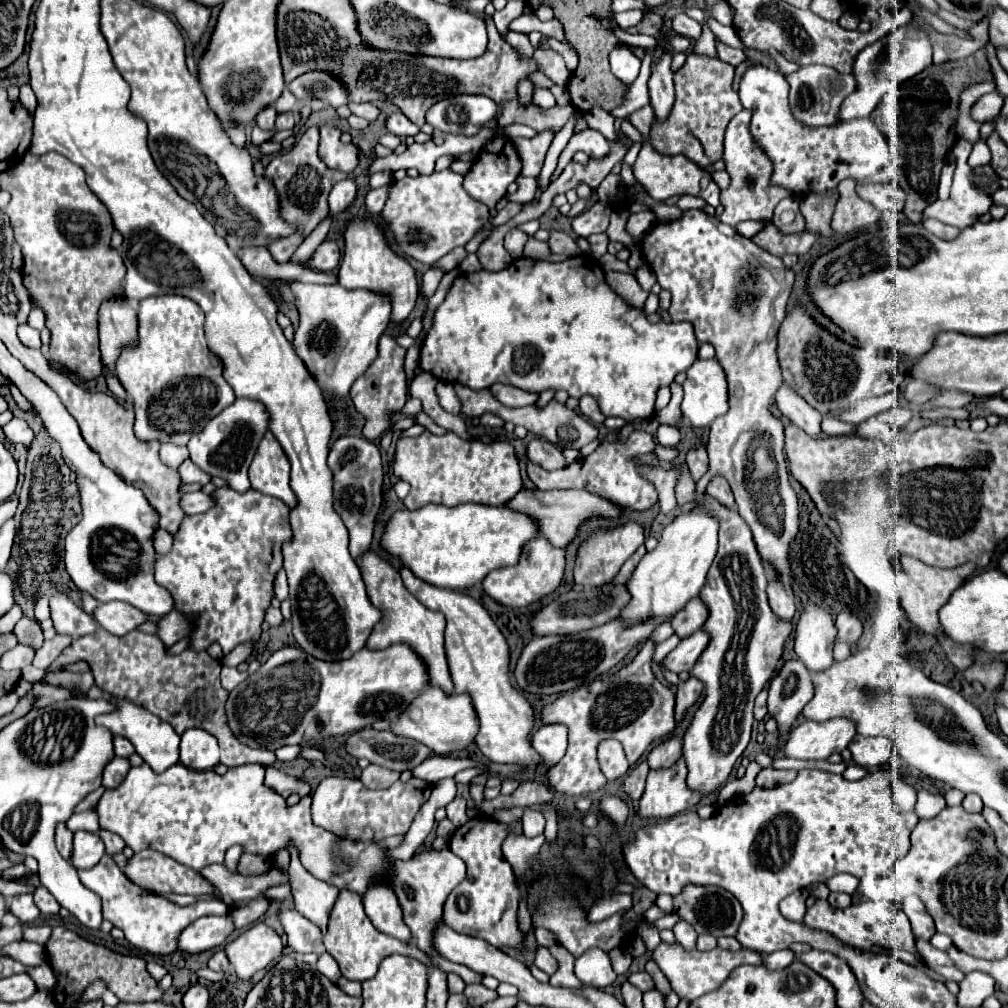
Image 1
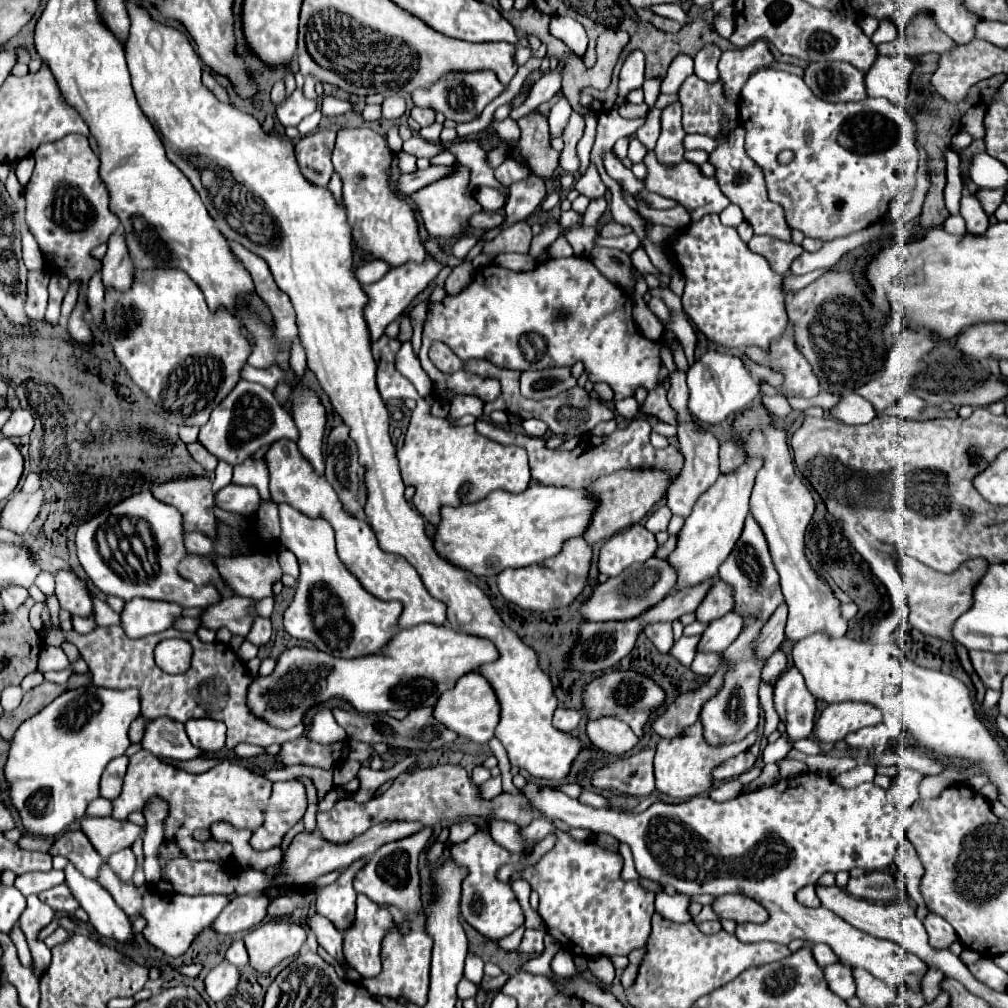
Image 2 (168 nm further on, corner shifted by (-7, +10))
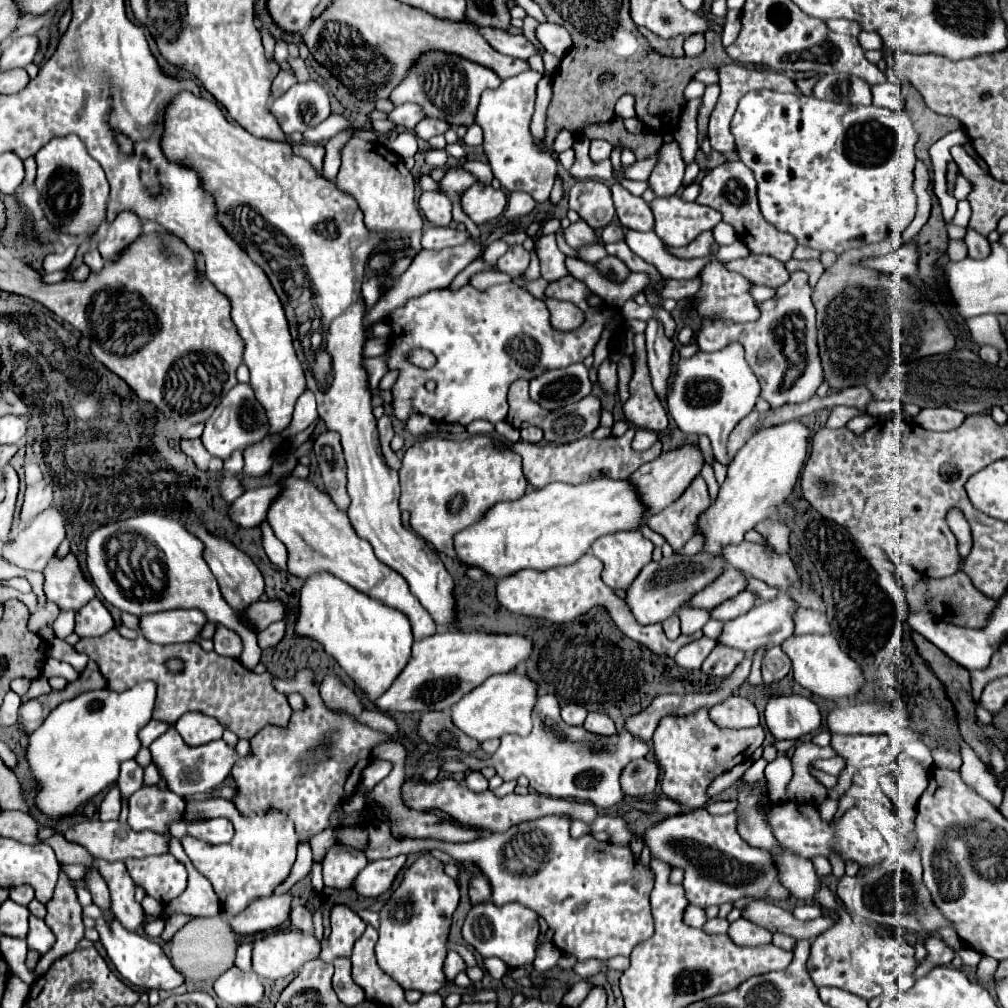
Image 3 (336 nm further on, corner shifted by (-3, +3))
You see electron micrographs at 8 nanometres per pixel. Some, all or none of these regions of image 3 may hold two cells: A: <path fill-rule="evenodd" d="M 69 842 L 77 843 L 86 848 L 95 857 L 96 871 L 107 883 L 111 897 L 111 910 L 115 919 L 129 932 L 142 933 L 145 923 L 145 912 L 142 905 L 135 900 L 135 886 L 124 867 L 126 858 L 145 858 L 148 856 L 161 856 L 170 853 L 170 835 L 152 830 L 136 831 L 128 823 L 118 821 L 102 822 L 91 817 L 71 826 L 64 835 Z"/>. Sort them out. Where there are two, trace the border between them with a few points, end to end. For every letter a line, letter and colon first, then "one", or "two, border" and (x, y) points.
A: two, border (96, 861), (99, 859), (123, 861)

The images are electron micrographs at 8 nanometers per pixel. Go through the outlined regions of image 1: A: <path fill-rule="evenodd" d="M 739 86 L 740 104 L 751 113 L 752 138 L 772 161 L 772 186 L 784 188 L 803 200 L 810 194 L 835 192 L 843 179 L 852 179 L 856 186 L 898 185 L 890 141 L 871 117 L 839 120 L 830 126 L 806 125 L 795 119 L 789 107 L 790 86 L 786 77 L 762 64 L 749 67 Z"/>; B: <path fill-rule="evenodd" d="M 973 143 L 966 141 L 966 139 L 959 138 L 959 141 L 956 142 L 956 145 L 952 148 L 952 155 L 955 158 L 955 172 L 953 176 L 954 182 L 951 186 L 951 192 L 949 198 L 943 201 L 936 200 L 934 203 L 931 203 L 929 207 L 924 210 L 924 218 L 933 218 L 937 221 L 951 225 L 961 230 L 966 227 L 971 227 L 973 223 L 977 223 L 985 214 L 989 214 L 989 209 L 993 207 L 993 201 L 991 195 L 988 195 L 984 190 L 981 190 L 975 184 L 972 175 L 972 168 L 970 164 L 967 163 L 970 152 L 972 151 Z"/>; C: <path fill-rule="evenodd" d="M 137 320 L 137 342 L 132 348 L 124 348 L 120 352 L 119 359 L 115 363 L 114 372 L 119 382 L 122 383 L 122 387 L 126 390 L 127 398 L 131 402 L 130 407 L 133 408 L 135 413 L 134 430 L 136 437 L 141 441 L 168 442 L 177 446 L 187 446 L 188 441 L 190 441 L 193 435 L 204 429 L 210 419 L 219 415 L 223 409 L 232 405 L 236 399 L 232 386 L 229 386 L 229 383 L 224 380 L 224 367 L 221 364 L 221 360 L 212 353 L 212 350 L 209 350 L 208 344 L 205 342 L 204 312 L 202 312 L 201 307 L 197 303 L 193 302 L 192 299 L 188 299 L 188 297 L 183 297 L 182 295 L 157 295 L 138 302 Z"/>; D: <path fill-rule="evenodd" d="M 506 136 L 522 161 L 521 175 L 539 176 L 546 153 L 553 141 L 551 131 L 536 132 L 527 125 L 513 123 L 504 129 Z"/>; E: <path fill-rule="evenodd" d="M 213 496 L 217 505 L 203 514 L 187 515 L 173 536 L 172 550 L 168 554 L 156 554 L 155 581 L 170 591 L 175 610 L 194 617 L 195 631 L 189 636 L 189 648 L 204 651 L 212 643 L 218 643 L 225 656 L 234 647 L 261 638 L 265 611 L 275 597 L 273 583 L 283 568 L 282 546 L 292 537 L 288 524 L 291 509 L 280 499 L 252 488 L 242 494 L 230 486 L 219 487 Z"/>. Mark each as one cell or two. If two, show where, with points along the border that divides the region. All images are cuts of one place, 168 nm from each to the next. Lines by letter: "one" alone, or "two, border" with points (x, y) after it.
A: one
B: one
C: one
D: two, border (539, 133), (532, 138), (512, 136), (509, 139)
E: one

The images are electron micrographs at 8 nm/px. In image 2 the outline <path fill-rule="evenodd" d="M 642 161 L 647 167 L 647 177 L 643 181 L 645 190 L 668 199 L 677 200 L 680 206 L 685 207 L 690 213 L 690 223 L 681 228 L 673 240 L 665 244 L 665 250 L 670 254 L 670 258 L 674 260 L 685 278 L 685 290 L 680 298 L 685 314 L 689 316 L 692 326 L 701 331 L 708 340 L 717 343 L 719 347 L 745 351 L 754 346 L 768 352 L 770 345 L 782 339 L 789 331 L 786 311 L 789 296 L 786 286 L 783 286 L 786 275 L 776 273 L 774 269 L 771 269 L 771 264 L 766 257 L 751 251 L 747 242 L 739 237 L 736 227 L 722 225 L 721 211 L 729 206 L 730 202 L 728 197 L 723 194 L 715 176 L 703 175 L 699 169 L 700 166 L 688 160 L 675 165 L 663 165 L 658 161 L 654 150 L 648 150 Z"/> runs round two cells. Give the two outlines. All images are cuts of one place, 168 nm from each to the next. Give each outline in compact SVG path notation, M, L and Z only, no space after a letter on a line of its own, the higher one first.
M648 150L642 161L647 167L647 177L643 181L645 190L668 199L677 200L680 206L689 211L692 221L710 214L721 214L721 211L730 205L728 197L723 194L723 190L719 187L717 178L703 175L699 169L700 166L692 161L684 160L675 165L663 165L658 161L654 150Z
M720 214L691 220L687 226L680 229L673 240L665 244L665 250L685 278L685 290L680 297L685 314L689 316L692 326L701 331L708 340L714 341L719 347L745 351L754 346L768 352L770 345L782 339L789 331L786 311L789 296L786 286L783 286L786 275L776 273L771 269L766 257L751 251L747 242L739 237L736 227L722 225Z

